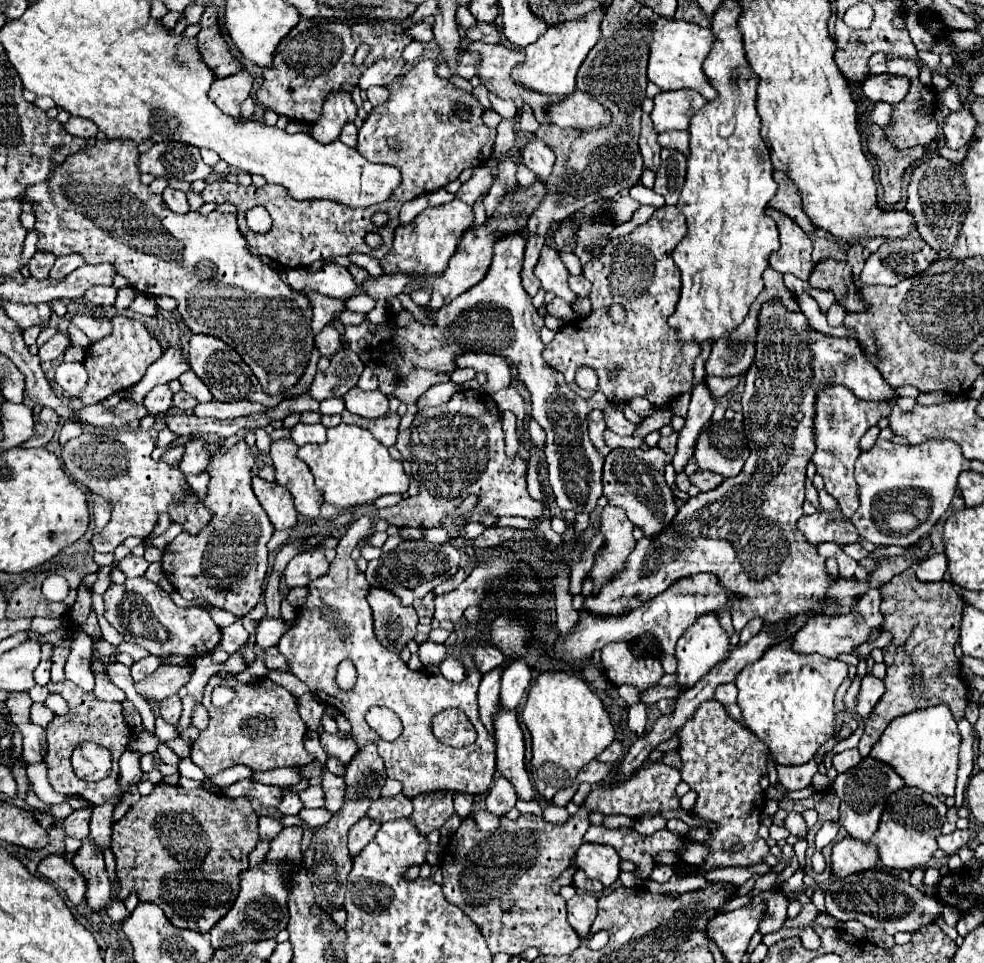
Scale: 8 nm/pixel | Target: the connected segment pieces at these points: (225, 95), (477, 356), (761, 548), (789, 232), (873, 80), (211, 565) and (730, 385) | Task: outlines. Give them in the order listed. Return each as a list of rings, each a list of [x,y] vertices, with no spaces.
[[[241,70],[233,76],[217,80],[217,84],[211,86],[209,96],[227,116],[239,118],[239,106],[249,96],[251,86],[253,86],[253,76]]]
[[[467,352],[457,358],[455,362],[459,368],[473,368],[475,372],[483,372],[487,376],[487,384],[483,390],[487,394],[493,394],[505,386],[511,384],[511,366],[503,356],[495,354],[483,354],[483,352]]]
[[[763,304],[759,310],[755,360],[747,370],[745,392],[741,398],[743,428],[751,450],[743,470],[737,476],[727,478],[719,488],[689,498],[689,502],[685,502],[675,514],[675,520],[655,540],[647,540],[647,536],[643,536],[627,558],[627,570],[617,574],[595,598],[587,598],[583,608],[605,616],[623,614],[631,610],[633,598],[645,602],[685,576],[713,572],[729,592],[743,596],[743,604],[733,608],[733,628],[737,634],[755,616],[765,618],[765,622],[777,622],[781,618],[791,618],[805,612],[819,612],[825,616],[843,614],[841,604],[825,598],[827,588],[837,584],[839,576],[833,578],[827,572],[825,558],[819,556],[817,548],[807,544],[803,534],[797,530],[797,520],[803,516],[801,506],[805,502],[805,466],[815,452],[815,400],[819,388],[827,388],[831,384],[843,384],[863,400],[895,398],[893,388],[883,380],[881,372],[867,362],[863,350],[853,338],[835,338],[817,332],[809,326],[801,310],[787,312],[783,304]]]
[[[769,208],[767,214],[777,222],[781,248],[771,254],[771,268],[777,272],[791,272],[801,280],[807,280],[813,270],[811,238],[783,212]]]
[[[887,72],[879,76],[867,76],[859,86],[861,96],[871,102],[877,102],[877,100],[899,102],[907,94],[907,88],[909,88],[907,78],[897,78],[895,74],[887,74]]]
[[[239,440],[227,454],[215,452],[209,460],[207,472],[211,476],[205,508],[213,514],[213,518],[207,522],[205,528],[201,528],[195,536],[189,532],[181,532],[171,544],[167,544],[163,552],[163,572],[167,580],[177,588],[177,592],[185,600],[235,600],[229,606],[229,612],[235,616],[245,616],[263,596],[263,580],[267,576],[267,542],[275,528],[271,528],[271,520],[267,520],[267,514],[263,512],[261,504],[257,502],[253,490],[251,490],[251,468],[255,464],[255,456],[251,448],[245,444],[245,440]]]
[[[705,376],[703,382],[709,388],[713,398],[721,398],[721,396],[725,396],[727,392],[731,392],[737,386],[739,378],[709,378],[709,376]]]

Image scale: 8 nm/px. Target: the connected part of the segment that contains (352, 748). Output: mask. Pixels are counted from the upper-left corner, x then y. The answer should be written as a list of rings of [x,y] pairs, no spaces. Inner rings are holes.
[[[321,734],[321,746],[327,754],[327,758],[337,758],[343,762],[343,766],[347,766],[353,756],[357,754],[357,746],[353,742],[353,738],[349,734]]]

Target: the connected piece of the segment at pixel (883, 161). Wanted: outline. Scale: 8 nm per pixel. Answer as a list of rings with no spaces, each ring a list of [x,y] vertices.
[[[877,124],[867,126],[867,148],[877,158],[879,164],[879,180],[885,188],[885,202],[895,204],[901,200],[901,184],[905,170],[923,158],[925,148],[915,146],[909,150],[895,150],[887,140],[883,130]]]

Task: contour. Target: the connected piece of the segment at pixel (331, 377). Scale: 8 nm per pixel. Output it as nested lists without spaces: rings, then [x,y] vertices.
[[[339,350],[325,372],[317,372],[315,380],[309,388],[309,394],[315,400],[327,400],[327,398],[343,398],[345,392],[355,388],[365,364],[363,360],[351,352],[351,350]]]

